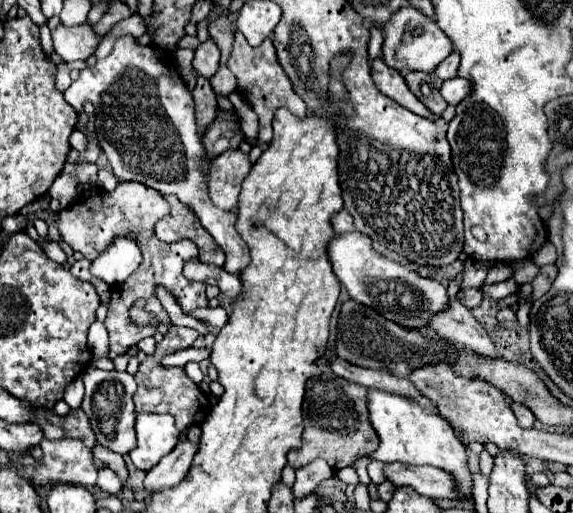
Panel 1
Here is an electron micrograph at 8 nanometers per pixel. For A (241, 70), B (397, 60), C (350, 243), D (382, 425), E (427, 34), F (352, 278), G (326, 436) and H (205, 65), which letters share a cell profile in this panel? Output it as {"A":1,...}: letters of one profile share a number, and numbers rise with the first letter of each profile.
{"A":1,"B":2,"C":3,"D":4,"E":2,"F":3,"G":5,"H":6}

